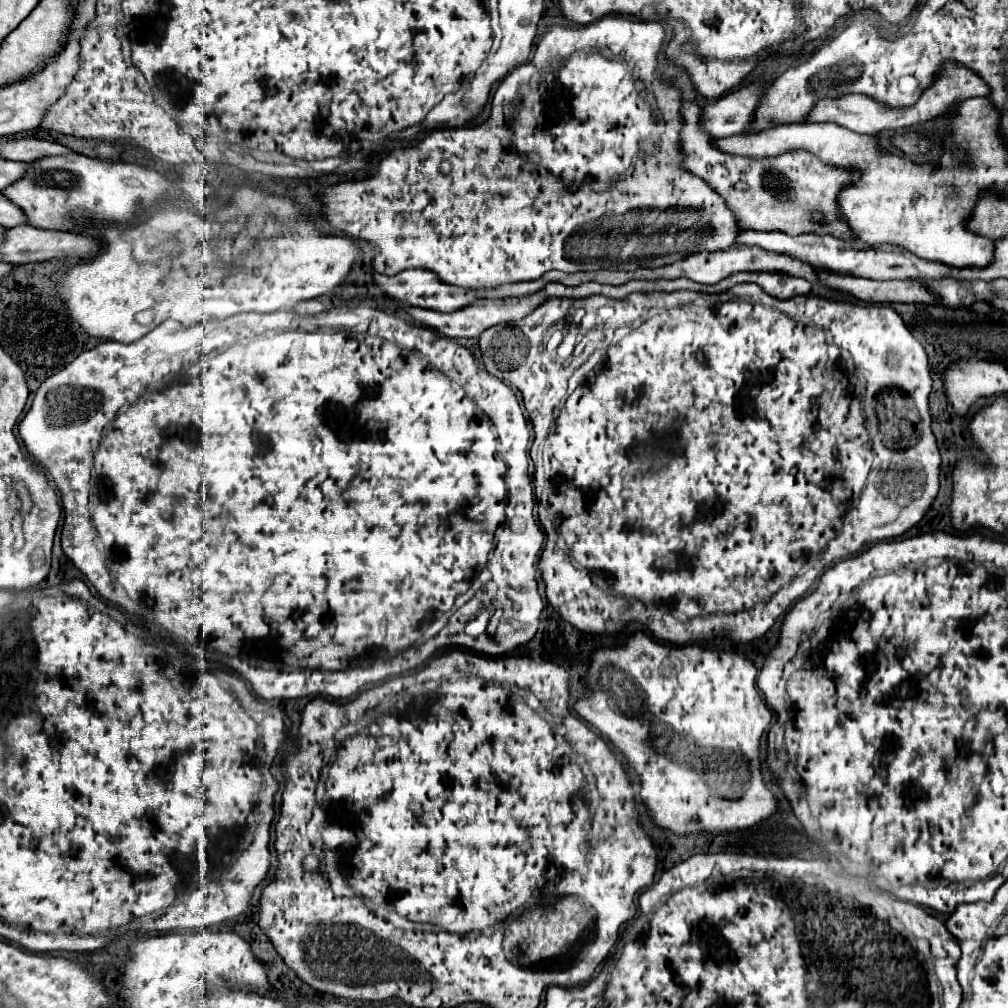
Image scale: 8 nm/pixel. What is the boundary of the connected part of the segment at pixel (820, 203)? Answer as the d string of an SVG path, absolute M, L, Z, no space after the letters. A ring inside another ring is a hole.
M686 102L686 106L682 106L682 114L686 118L686 126L682 130L682 148L686 150L686 168L692 174L706 180L722 198L726 198L726 204L734 210L734 214L742 222L742 226L746 226L750 230L760 230L760 232L778 230L778 232L792 234L792 236L826 234L826 236L840 238L844 242L852 242L856 239L856 234L852 232L846 218L842 216L842 212L838 208L838 200L836 200L838 192L842 190L842 182L838 182L838 172L842 174L840 166L826 164L808 150L790 150L790 152L784 152L774 158L744 158L744 156L728 154L728 152L722 152L714 144L716 142L714 136L710 136L708 132L702 130L702 126L700 126L702 106L700 104ZM816 212L822 214L822 220L814 222L812 214L816 214Z

